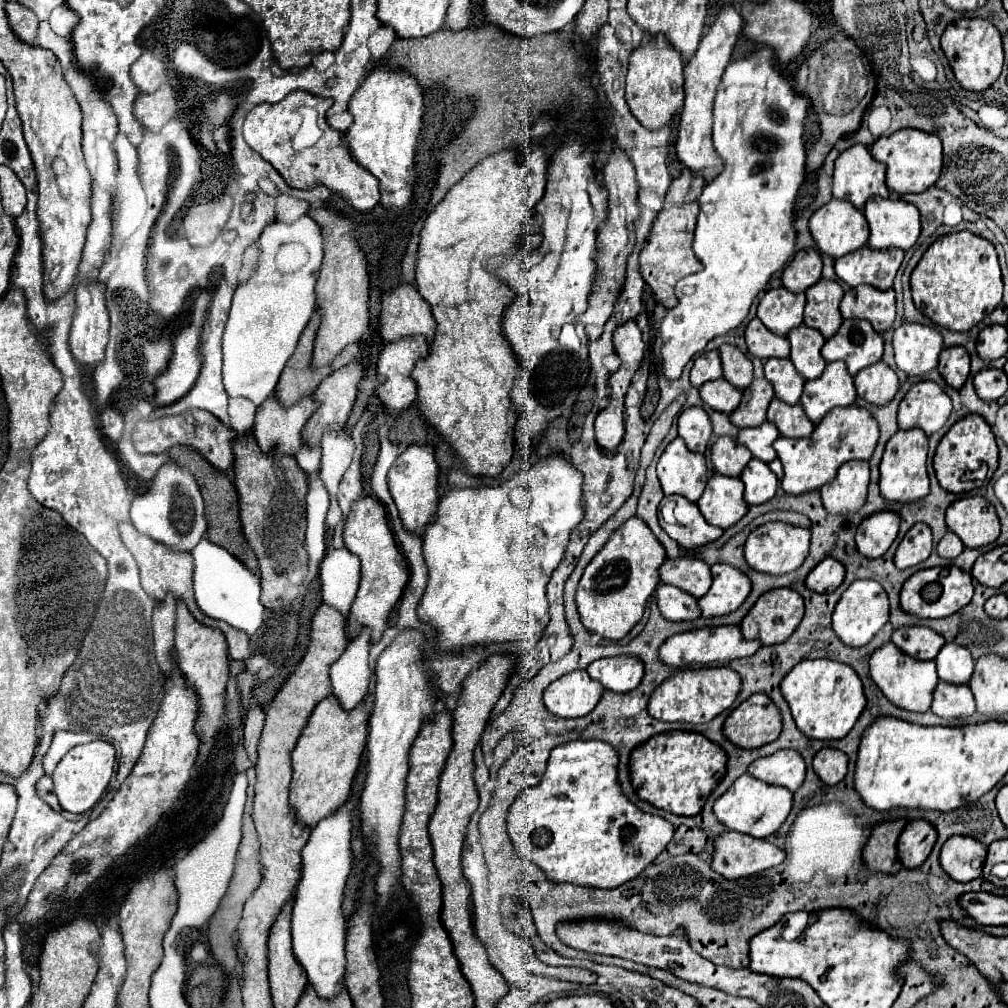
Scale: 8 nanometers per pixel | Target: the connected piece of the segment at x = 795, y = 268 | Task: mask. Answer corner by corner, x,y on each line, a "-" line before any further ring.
800,249
782,273
782,283
788,291
800,293
812,287
822,275
822,257
816,249

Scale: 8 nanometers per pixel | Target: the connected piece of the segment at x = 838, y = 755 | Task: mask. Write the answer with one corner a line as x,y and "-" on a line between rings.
826,747
816,753
814,771
826,785
836,785
848,773
848,757
840,749

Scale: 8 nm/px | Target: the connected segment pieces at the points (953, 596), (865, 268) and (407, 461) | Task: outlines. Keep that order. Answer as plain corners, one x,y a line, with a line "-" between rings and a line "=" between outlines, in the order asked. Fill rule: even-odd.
956,565
948,567
930,567
924,571
916,571
910,579
906,579
902,591
900,591
900,605
906,609
906,613
924,617
924,619
940,619
956,613
964,605
970,603
974,595
972,575
958,569
=
866,245
862,249
856,249
856,253
846,253
842,255
840,259
836,259
836,275
848,283
850,287
856,287
856,285
862,285
862,283
868,283
876,289
890,289
892,287
892,281
894,281
894,275
900,267
904,259
904,251
902,249
888,249
888,251
874,251
874,249
866,249
=
410,445
404,453
398,455
390,473
388,473
390,493
398,507
402,525
414,533
424,535
426,525
430,525
436,517
438,509
438,465
434,461
434,449
430,445

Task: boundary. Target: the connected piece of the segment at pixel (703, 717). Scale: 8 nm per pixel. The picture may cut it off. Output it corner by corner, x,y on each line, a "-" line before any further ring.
702,667
690,671
676,671
664,683
660,683
648,701
648,713
662,721
686,721
708,723
722,711
726,711
740,693
740,677
730,667

